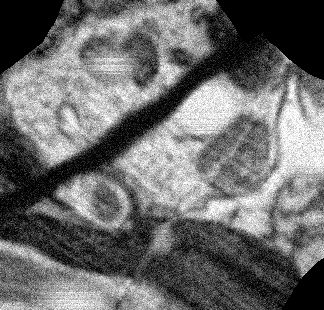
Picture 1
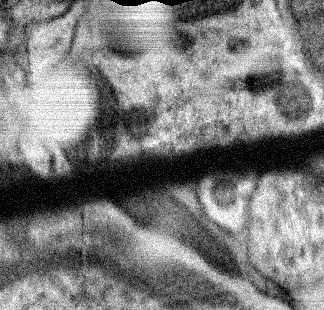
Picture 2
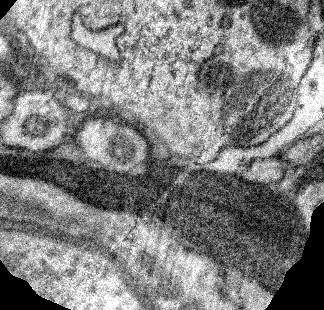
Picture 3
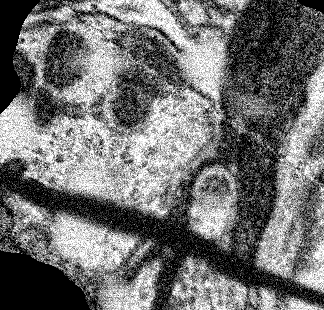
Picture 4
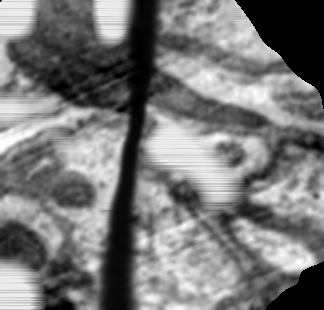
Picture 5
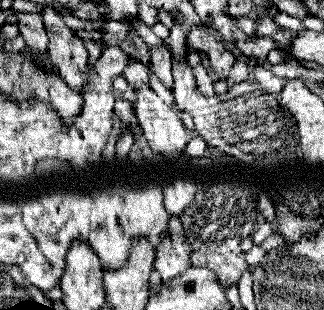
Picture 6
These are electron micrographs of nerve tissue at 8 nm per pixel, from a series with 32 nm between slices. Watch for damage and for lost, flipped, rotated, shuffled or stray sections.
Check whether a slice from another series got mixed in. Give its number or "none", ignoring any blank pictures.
6

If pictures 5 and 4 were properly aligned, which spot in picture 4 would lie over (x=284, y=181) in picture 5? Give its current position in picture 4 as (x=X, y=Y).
(x=208, y=287)

